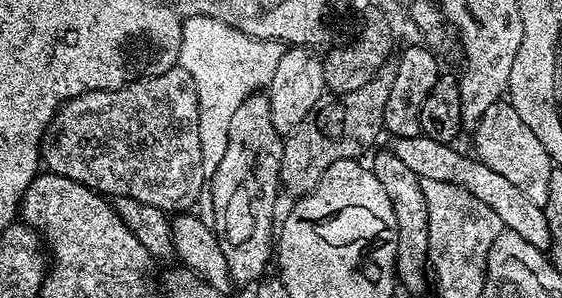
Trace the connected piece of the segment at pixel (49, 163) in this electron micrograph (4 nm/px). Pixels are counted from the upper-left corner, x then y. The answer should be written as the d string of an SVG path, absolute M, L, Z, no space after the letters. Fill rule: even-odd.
M175 67L163 75L131 81L122 89L90 89L88 93L80 93L77 97L66 101L51 119L47 131L41 137L40 160L48 172L58 173L67 179L75 179L75 183L83 183L88 189L96 189L109 199L114 197L139 199L139 203L151 203L151 207L164 209L170 215L192 210L199 199L199 191L207 185L207 179L203 175L203 151L199 151L199 95L195 95L195 79L191 79L191 75L187 75L185 69Z

